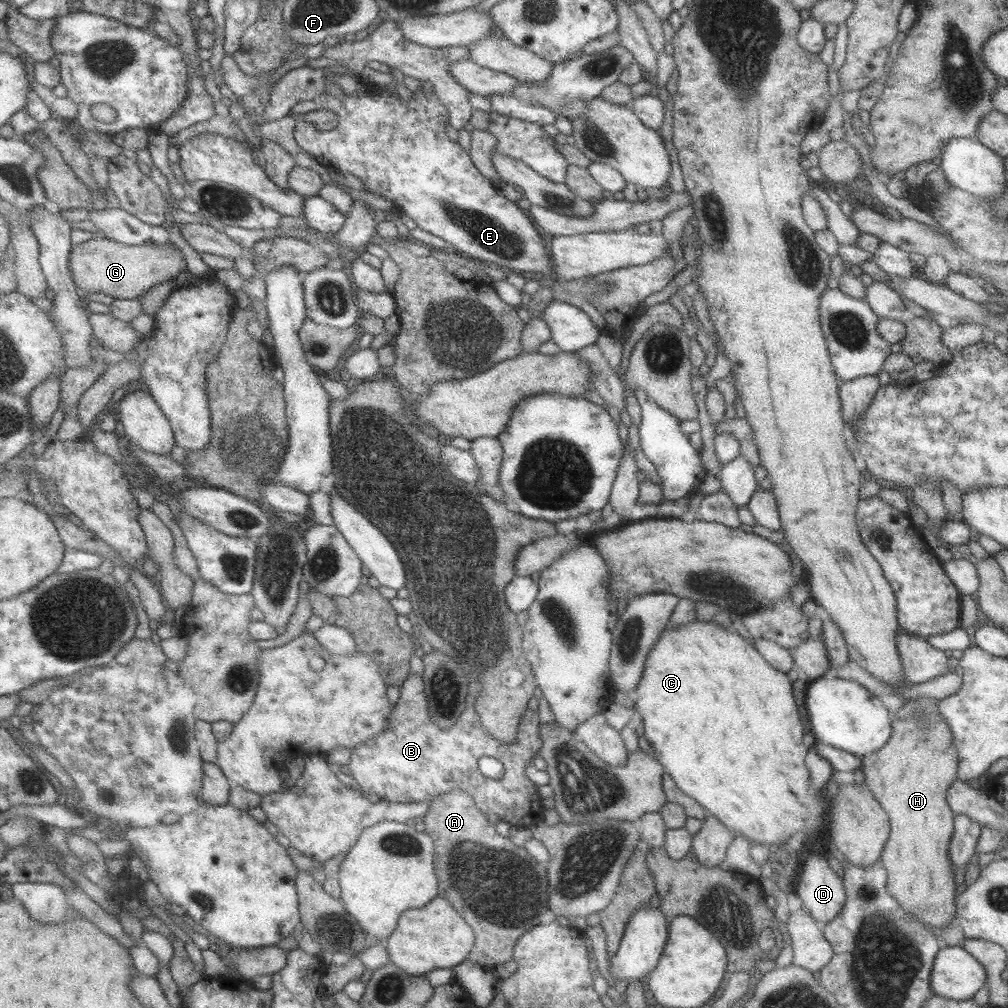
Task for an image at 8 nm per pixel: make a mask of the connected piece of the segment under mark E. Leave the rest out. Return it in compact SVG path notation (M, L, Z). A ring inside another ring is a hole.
M378 88L378 94L368 92L368 94L362 96L347 96L346 98L342 98L342 100L340 100L340 98L336 98L336 96L324 95L313 101L314 102L308 102L308 104L298 104L298 106L296 106L295 116L299 120L296 136L299 144L302 145L302 148L316 156L322 164L326 164L326 166L334 166L334 168L339 169L342 173L356 175L357 178L365 182L365 186L367 186L367 190L369 190L369 192L383 194L387 200L391 200L393 202L396 210L411 217L422 229L445 239L447 243L454 246L456 252L459 252L466 257L472 257L473 259L494 263L509 271L532 272L535 275L535 279L538 279L543 275L550 276L550 272L555 272L555 270L553 270L553 260L551 259L551 255L548 257L544 240L542 240L540 233L538 233L536 228L533 226L530 218L522 212L520 207L516 205L516 202L506 200L506 198L504 198L504 196L502 196L502 194L500 194L500 192L492 186L492 182L490 182L489 179L486 180L486 178L484 178L484 176L482 176L482 174L474 168L474 164L472 164L472 160L470 160L468 152L464 152L464 150L460 148L460 143L452 142L452 140L448 138L448 123L451 119L451 115L448 112L448 106L444 104L436 90L428 92L428 90L421 88L415 94L400 92L399 96L392 96L392 94L388 94L388 92L384 92L384 90L380 90L380 88ZM322 109L332 110L340 116L341 122L335 129L331 131L320 131L316 128L316 126L314 126L314 124L308 123L308 121L303 118L305 114L308 114L308 112Z

